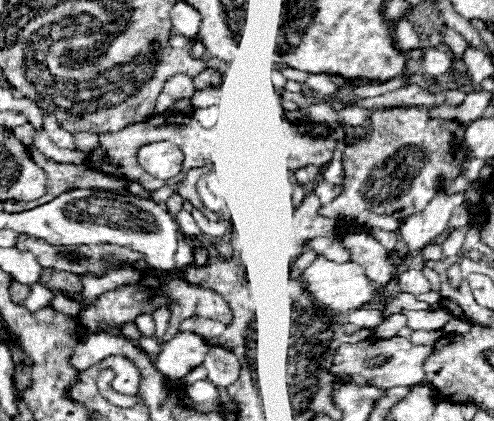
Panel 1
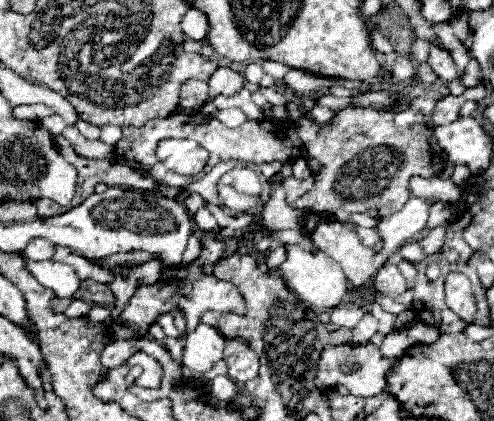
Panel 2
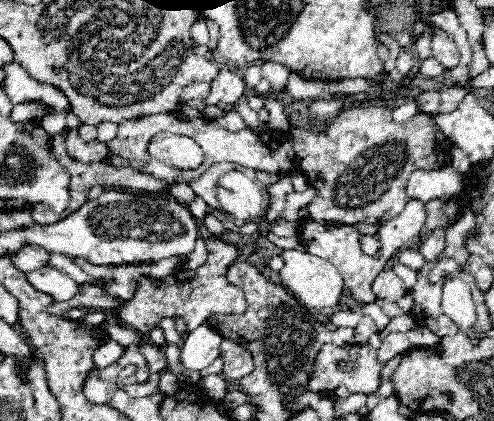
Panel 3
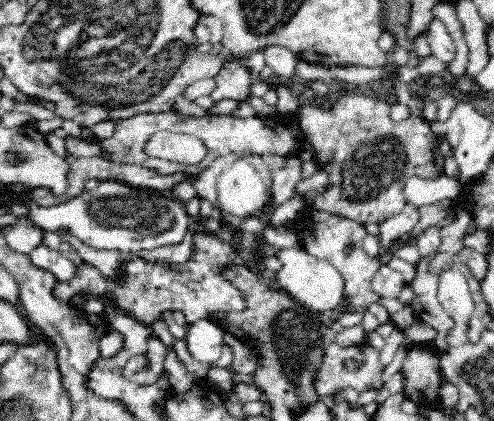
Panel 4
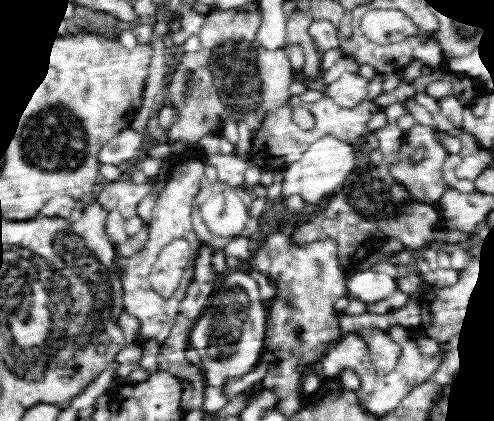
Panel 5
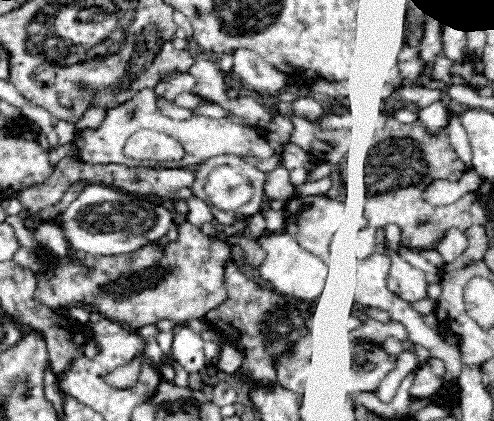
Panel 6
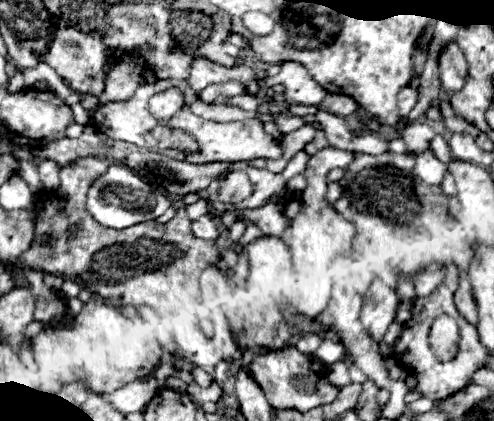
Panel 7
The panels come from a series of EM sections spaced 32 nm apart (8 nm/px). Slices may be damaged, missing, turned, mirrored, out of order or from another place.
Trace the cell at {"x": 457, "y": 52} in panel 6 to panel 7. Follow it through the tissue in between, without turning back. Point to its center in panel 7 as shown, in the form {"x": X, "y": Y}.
{"x": 452, "y": 66}

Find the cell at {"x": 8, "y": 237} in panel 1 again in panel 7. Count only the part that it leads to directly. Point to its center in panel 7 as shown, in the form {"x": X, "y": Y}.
{"x": 14, "y": 194}

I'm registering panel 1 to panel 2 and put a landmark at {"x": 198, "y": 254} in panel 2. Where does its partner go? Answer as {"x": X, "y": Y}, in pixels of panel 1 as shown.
{"x": 187, "y": 259}

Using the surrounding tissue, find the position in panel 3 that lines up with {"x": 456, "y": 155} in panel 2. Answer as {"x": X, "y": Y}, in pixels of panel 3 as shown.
{"x": 459, "y": 143}

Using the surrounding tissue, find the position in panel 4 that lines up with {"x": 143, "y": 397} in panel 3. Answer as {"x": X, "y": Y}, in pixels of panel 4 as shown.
{"x": 151, "y": 387}

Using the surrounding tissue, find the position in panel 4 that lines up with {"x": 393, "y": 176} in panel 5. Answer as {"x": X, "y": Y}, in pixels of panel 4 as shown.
{"x": 324, "y": 347}

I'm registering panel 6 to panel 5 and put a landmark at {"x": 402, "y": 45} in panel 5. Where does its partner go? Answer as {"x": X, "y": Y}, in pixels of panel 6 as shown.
{"x": 469, "y": 323}

